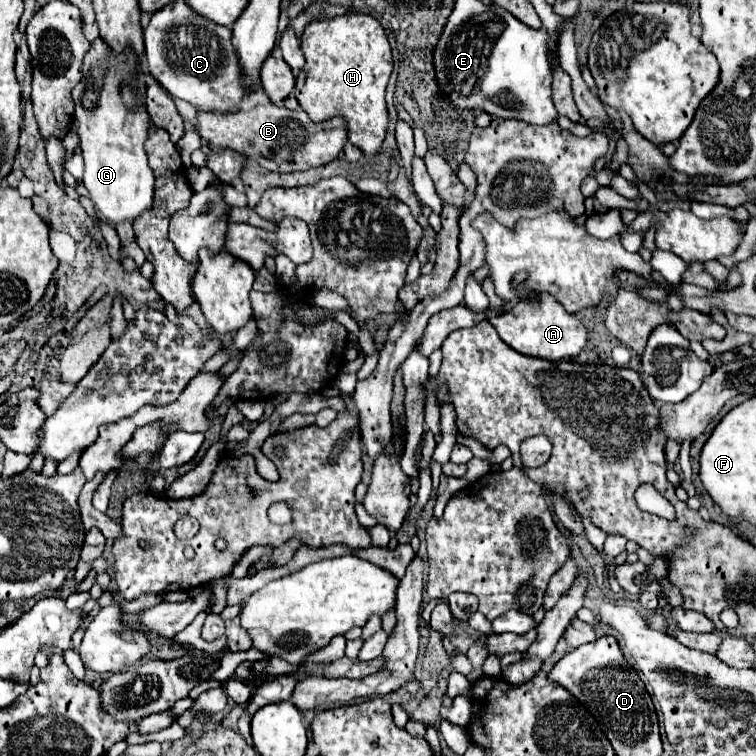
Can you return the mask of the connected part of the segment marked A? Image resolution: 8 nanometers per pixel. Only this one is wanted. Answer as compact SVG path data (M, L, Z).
M539 293L535 299L539 301L537 305L531 305L529 301L519 301L503 315L491 317L489 323L497 329L499 337L509 347L513 347L515 351L519 351L523 355L539 357L539 359L547 359L547 361L561 361L561 359L577 355L587 343L587 329L583 327L583 323L575 315L569 315L547 293Z

